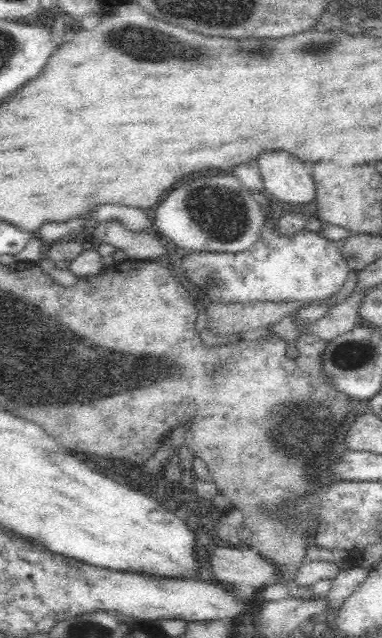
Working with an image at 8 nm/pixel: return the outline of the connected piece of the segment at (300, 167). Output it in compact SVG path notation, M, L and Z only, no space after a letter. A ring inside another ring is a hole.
M266 154L258 163L265 188L276 200L290 204L296 211L314 214L318 187L300 160L288 154Z

